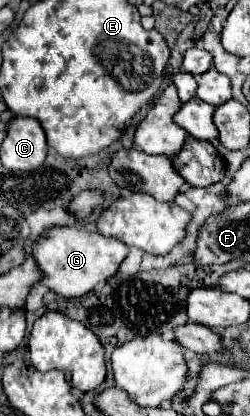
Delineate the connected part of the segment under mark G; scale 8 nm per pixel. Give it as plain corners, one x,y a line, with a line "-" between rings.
54,227
42,231
30,243
30,255
42,271
42,283
62,297
82,297
98,283
116,275
118,265
128,255
128,247
112,237
100,233
88,233
78,227

